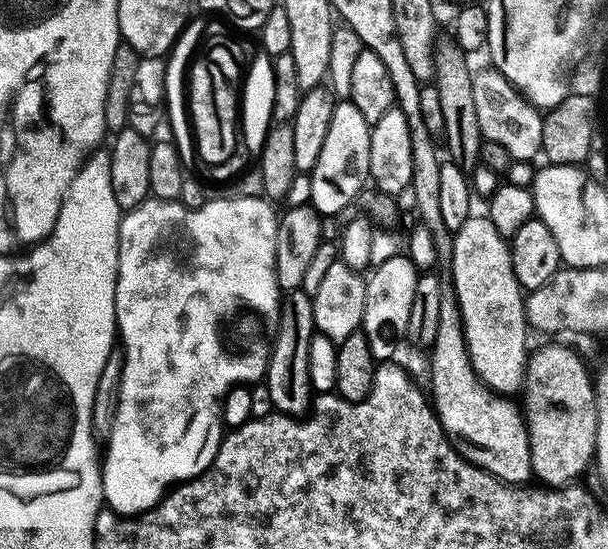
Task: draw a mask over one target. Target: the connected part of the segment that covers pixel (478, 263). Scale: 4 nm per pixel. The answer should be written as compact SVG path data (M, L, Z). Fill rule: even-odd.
M471 214L460 229L453 232L452 261L448 268L455 287L455 297L462 318L463 339L466 342L467 355L472 369L491 391L503 397L514 397L523 390L526 381L528 350L526 351L527 300L524 288L516 281L512 269L512 257L508 240L496 233L496 225L485 215Z

